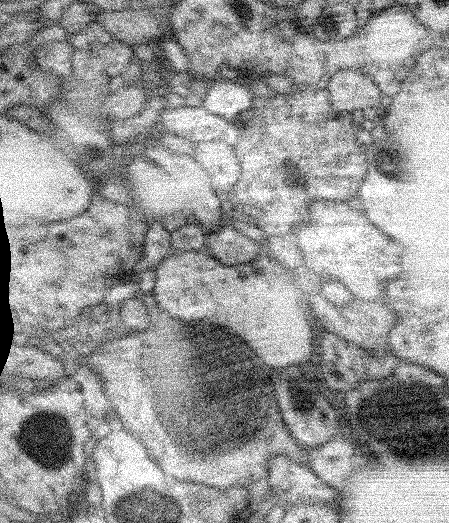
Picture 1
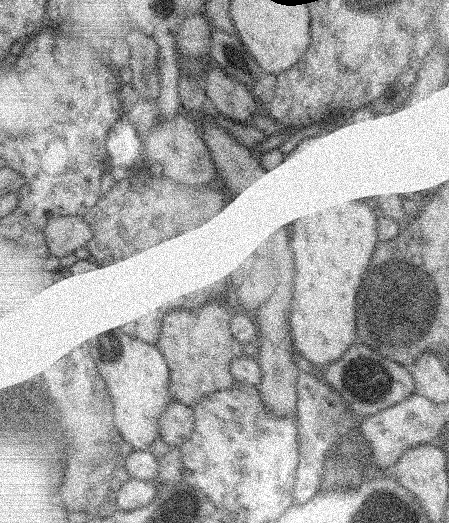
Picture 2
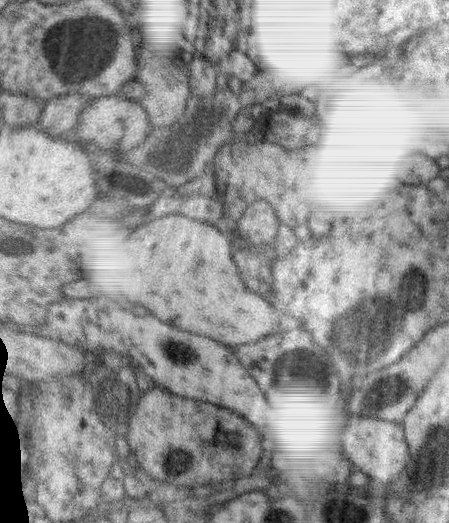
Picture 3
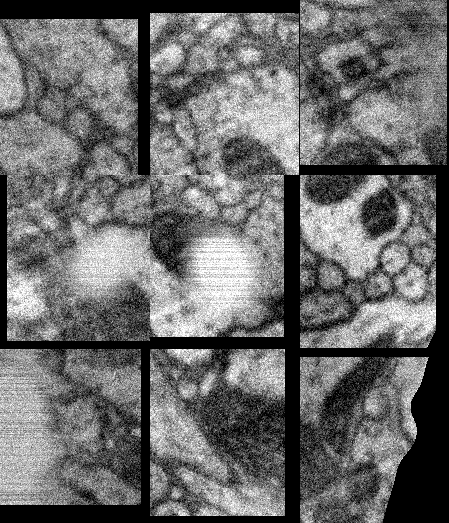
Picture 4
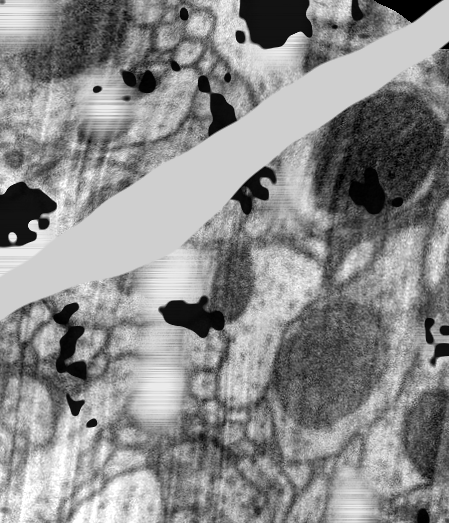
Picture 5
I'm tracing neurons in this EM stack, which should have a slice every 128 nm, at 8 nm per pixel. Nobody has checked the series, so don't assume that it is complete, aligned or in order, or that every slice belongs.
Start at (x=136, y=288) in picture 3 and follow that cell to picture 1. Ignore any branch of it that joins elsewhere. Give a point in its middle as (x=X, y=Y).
(x=258, y=300)

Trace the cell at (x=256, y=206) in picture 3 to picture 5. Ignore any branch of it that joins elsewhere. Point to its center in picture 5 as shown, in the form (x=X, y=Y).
(x=204, y=345)

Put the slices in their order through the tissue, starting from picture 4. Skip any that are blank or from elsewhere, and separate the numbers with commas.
4, 5, 1, 2, 3

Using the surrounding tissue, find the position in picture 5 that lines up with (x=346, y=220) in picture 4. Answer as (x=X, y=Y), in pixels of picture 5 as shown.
(x=155, y=101)

